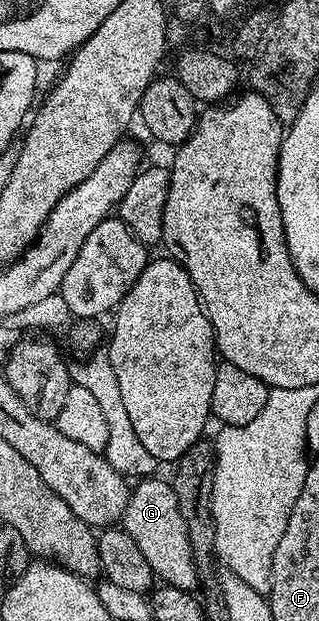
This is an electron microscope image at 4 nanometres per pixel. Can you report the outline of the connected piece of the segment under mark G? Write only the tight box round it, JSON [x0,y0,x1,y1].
[121,475,201,590]

